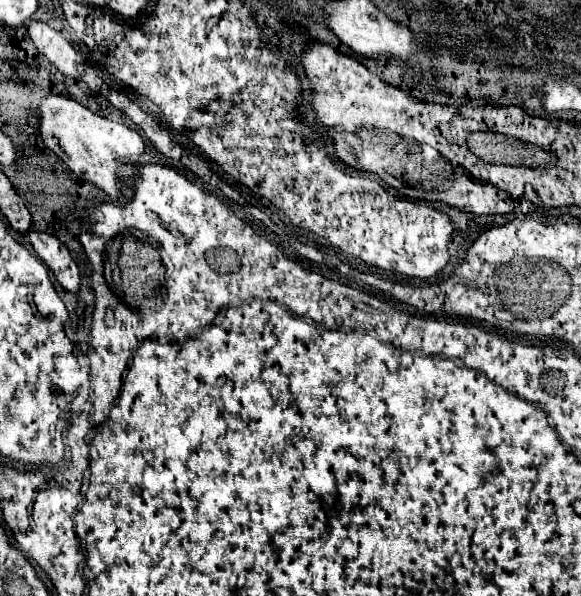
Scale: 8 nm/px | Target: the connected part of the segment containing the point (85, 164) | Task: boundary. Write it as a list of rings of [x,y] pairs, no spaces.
[[[47,97],[39,107],[39,135],[47,149],[51,149],[67,167],[83,181],[89,181],[103,189],[109,197],[117,199],[121,195],[121,183],[117,177],[119,161],[137,161],[145,151],[141,135],[121,123],[113,123],[107,117],[89,111],[85,105],[65,99]]]

